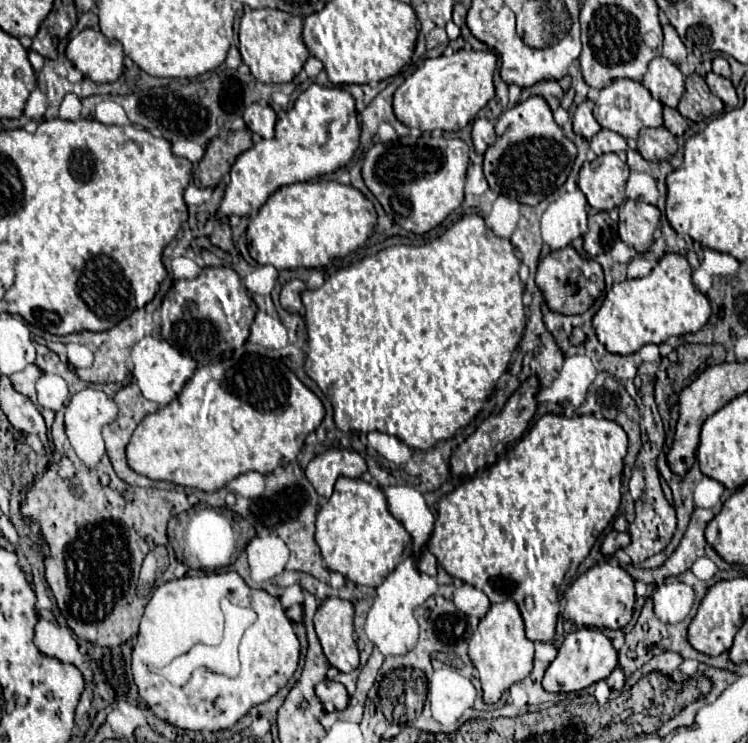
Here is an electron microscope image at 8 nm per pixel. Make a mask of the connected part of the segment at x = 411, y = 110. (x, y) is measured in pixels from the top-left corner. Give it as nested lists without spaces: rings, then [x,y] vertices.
[[[457,50],[451,56],[429,58],[419,66],[393,96],[393,112],[407,128],[457,132],[465,128],[473,116],[493,98],[493,72],[497,56],[493,52]]]

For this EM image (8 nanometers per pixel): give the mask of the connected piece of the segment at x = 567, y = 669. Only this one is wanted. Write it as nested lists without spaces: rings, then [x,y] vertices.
[[[579,628],[571,632],[557,650],[557,658],[549,664],[543,676],[543,690],[559,694],[559,692],[579,692],[595,682],[605,680],[613,668],[617,666],[617,650],[613,648],[611,640],[593,630],[593,628]]]

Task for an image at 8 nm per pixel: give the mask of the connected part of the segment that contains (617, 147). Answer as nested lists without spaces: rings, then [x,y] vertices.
[[[601,130],[599,134],[595,134],[589,142],[591,150],[601,156],[601,154],[607,154],[607,152],[625,152],[627,150],[627,142],[623,136],[611,132],[611,130]]]

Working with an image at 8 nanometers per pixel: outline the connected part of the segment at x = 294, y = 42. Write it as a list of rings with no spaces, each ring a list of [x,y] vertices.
[[[245,8],[239,26],[239,52],[255,80],[263,84],[291,82],[301,70],[309,52],[301,36],[301,18],[277,8]]]

